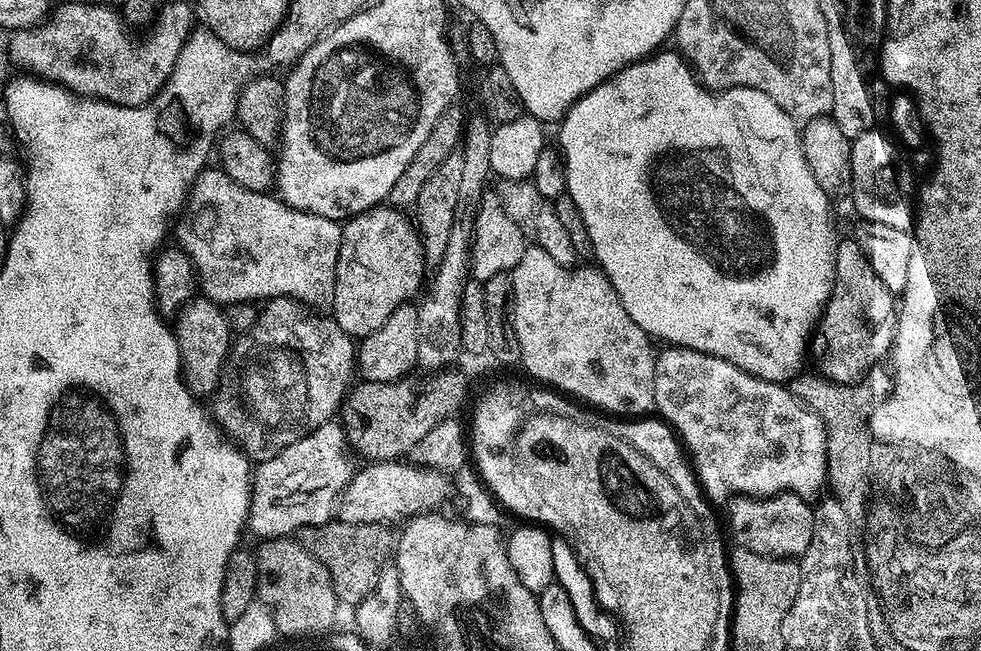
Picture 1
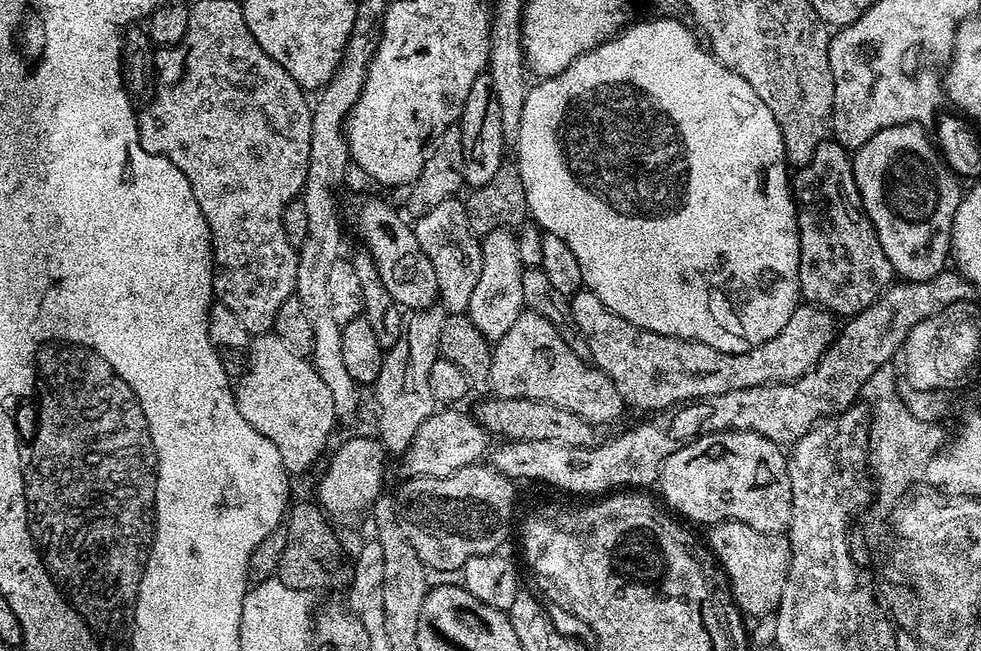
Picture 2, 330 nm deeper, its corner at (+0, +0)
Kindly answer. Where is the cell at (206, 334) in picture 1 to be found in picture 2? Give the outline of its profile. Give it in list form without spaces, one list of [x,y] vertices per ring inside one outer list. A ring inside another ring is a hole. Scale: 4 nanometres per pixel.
[[[274,334],[257,335],[248,353],[248,368],[235,381],[234,391],[242,418],[246,418],[262,438],[270,438],[270,442],[278,446],[282,466],[289,474],[315,466],[336,428],[338,417],[330,389],[305,357],[294,354],[294,350],[288,349],[282,338]]]

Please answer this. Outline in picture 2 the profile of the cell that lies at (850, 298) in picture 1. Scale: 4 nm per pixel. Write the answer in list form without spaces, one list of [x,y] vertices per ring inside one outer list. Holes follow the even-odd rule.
[[[581,290],[571,297],[576,329],[590,346],[590,360],[618,386],[625,405],[637,404],[648,410],[668,410],[685,402],[726,394],[726,390],[746,390],[750,386],[781,384],[802,378],[818,361],[838,331],[833,313],[815,306],[797,306],[790,322],[762,346],[745,352],[714,350],[697,340],[680,340],[639,328],[610,312],[594,293]]]

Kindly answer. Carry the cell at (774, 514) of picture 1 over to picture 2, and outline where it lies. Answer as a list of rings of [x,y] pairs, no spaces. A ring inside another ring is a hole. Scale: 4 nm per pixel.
[[[706,432],[703,436],[696,437],[690,443],[674,450],[670,458],[666,458],[666,462],[660,467],[659,488],[664,495],[663,503],[669,509],[677,508],[685,516],[685,521],[693,520],[696,524],[711,526],[721,524],[724,520],[733,520],[746,522],[746,526],[754,526],[754,530],[787,533],[792,513],[788,456],[781,445],[775,444],[762,434]]]

